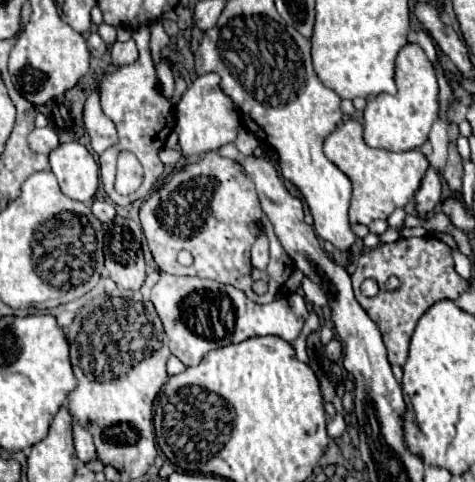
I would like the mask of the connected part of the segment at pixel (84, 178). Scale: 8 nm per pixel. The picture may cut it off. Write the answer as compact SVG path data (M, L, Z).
M78 141L62 143L50 153L50 169L60 189L74 201L92 203L98 189L98 165Z

